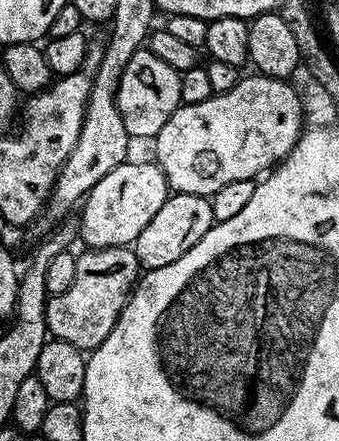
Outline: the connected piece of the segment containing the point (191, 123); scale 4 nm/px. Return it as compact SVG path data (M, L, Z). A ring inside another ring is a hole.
M255 72L249 75L249 78L248 75L241 77L234 88L230 88L230 92L213 94L210 100L202 100L202 104L181 104L156 133L154 161L162 168L169 187L175 193L211 196L218 192L218 188L233 180L259 179L294 148L306 126L299 92L291 86L291 81L283 78L268 78L265 74Z

